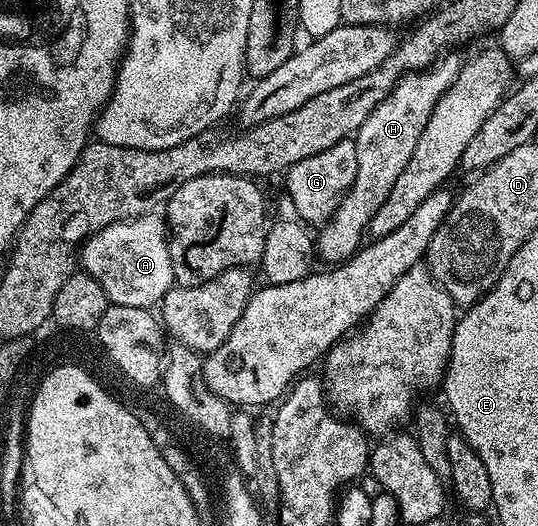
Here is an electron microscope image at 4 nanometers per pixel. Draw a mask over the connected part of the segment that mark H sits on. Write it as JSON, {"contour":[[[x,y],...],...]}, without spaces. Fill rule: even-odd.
{"contour":[[[453,55],[442,57],[438,64],[428,69],[404,74],[391,97],[372,112],[369,120],[365,120],[362,133],[367,134],[367,139],[358,145],[360,154],[357,176],[317,234],[317,254],[320,259],[331,262],[327,264],[346,262],[355,257],[364,245],[363,233],[368,233],[374,214],[385,204],[393,188],[391,182],[397,182],[395,174],[400,176],[402,173],[399,166],[409,164],[431,110],[459,75],[461,61]]]}

